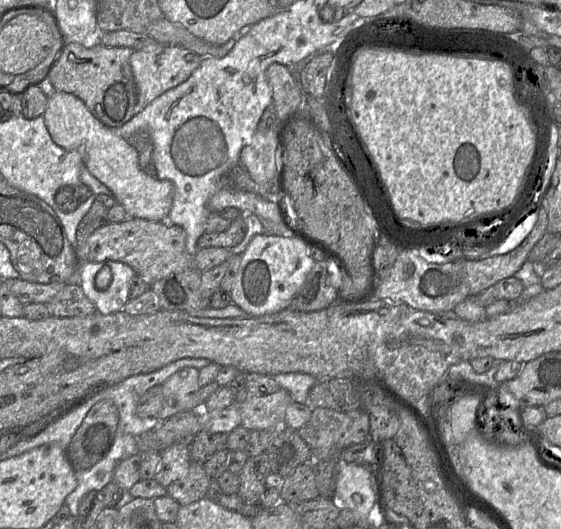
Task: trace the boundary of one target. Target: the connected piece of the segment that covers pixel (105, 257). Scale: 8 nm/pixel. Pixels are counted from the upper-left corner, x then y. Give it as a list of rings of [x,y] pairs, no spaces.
[[[127,218],[117,223],[106,223],[88,238],[88,261],[118,261],[131,266],[136,275],[148,283],[171,274],[194,269],[194,256],[186,249],[186,231],[168,221]]]

